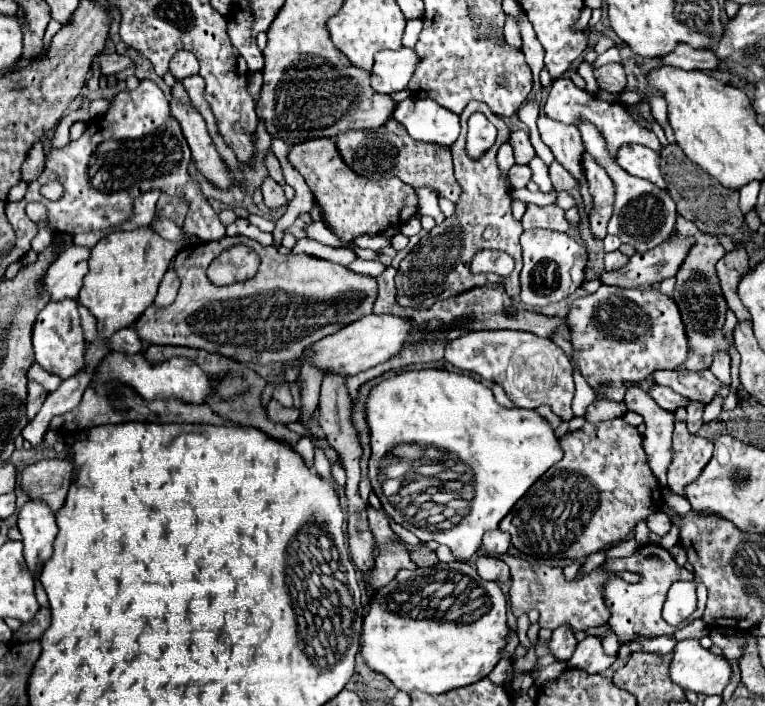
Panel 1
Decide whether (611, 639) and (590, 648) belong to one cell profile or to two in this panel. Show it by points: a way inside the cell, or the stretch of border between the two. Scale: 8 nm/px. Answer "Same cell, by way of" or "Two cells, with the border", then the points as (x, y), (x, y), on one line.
Two cells, with the border (601, 641), (605, 654), (607, 654), (607, 656), (616, 657)

